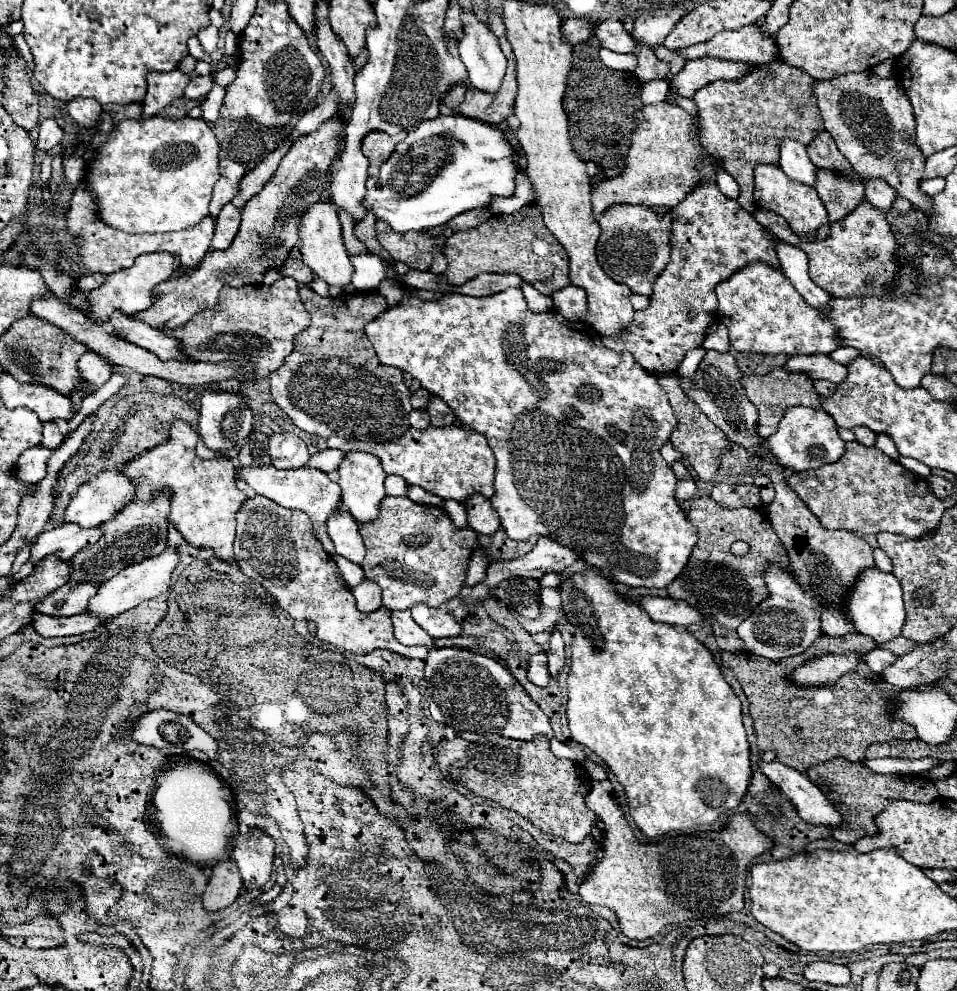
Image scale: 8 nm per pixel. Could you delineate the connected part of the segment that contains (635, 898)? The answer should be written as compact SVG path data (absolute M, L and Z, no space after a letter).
M594 782L592 792L586 796L586 806L604 822L602 830L602 858L588 870L580 882L580 896L588 904L600 904L610 908L618 916L622 934L630 940L654 938L668 924L682 920L704 920L714 916L726 916L740 912L744 906L744 882L750 862L772 846L772 840L764 836L748 818L748 814L736 814L728 820L724 832L696 832L662 838L656 842L640 842L628 826L618 802L606 792L600 782Z

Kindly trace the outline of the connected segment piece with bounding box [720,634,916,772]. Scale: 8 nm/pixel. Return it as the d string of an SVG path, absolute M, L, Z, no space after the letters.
M846 634L846 638L832 638L832 636L820 636L814 640L814 644L800 656L788 656L780 662L772 662L768 658L760 658L756 654L748 654L748 652L740 652L740 654L728 654L728 652L722 652L722 658L720 658L720 664L722 666L728 666L736 680L740 682L748 702L750 702L750 716L754 720L754 730L756 730L756 738L758 738L758 750L760 752L768 752L772 750L776 754L776 760L786 764L786 766L792 766L800 772L806 772L810 766L816 766L820 762L828 762L830 758L836 758L836 756L842 756L846 760L862 760L864 754L866 754L866 748L870 744L876 744L876 742L890 742L890 740L912 740L916 738L916 732L904 724L904 722L894 722L890 716L888 716L888 698L892 698L892 694L898 692L896 686L884 682L880 678L880 674L874 674L872 670L868 670L866 662L860 662L860 666L856 668L856 672L852 674L846 674L840 678L840 682L836 682L834 686L818 686L818 688L798 688L798 686L792 686L786 682L786 674L792 672L796 666L800 666L800 662L806 662L808 658L814 658L822 652L832 652L832 654L842 654L842 652L858 652L860 656L862 654L868 654L872 648L874 648L874 640L864 636L864 634Z

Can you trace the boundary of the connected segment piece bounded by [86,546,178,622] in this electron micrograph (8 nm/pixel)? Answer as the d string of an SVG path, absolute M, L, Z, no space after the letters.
M166 546L166 550L160 556L154 556L154 558L148 558L148 560L140 562L140 564L128 566L126 570L118 572L116 576L112 576L104 584L100 584L96 596L92 596L92 602L88 602L88 610L86 612L88 614L96 614L96 618L106 622L106 620L110 620L110 618L114 618L114 616L138 606L144 600L160 596L162 592L168 590L170 574L176 568L176 564L178 564L178 552L172 546Z

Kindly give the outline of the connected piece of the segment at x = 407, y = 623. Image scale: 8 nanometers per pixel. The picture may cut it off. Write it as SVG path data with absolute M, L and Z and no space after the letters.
M392 612L392 622L394 622L394 634L400 642L410 642L410 644L422 644L422 646L432 646L432 638L428 636L426 630L416 626L412 622L412 616L406 612Z

